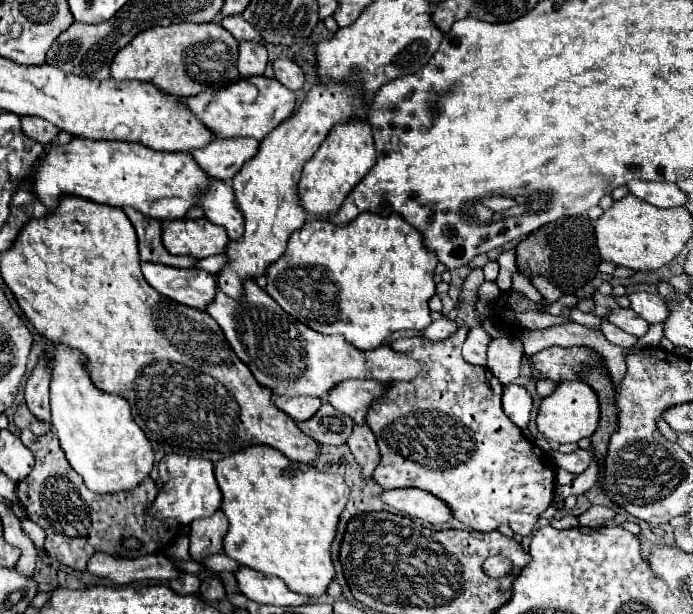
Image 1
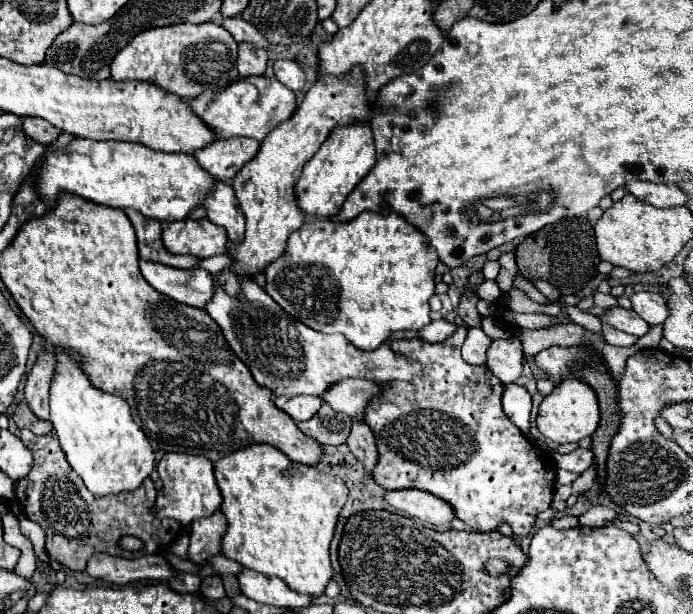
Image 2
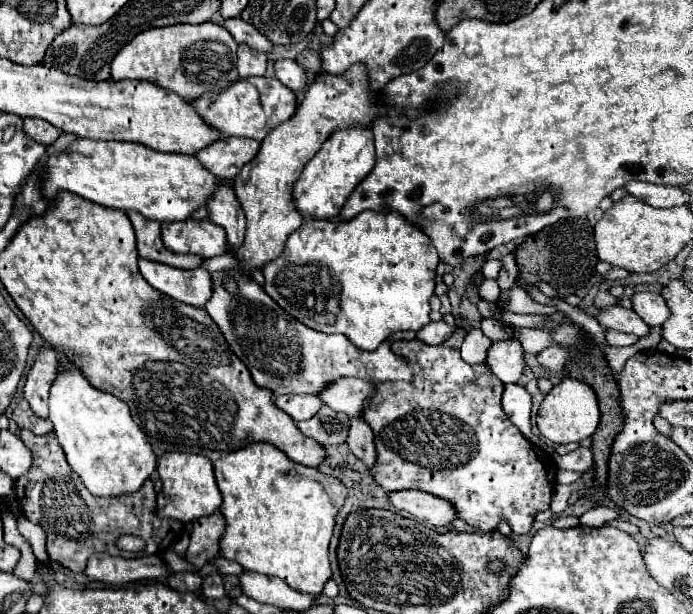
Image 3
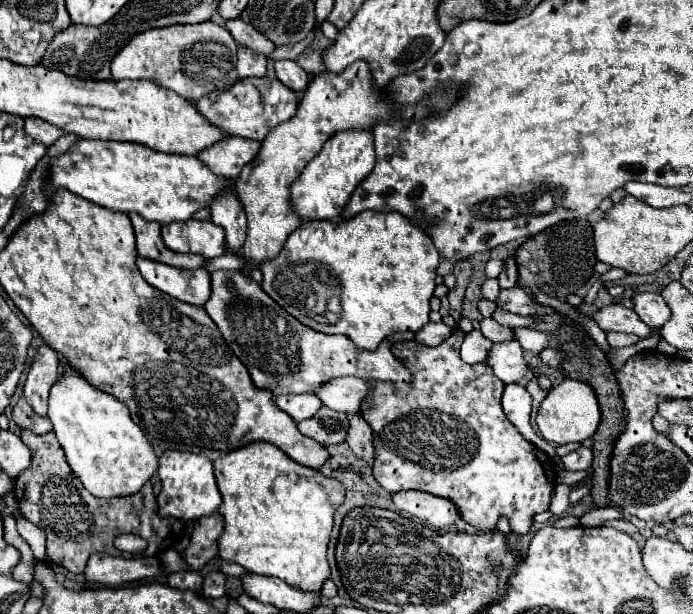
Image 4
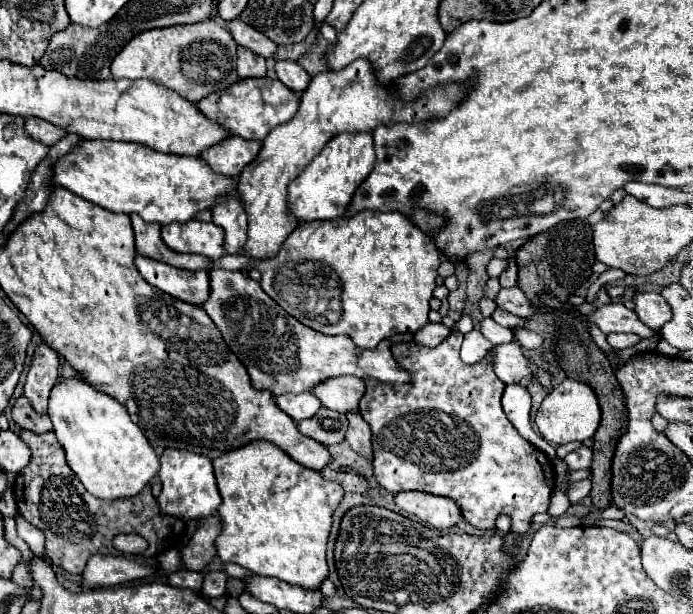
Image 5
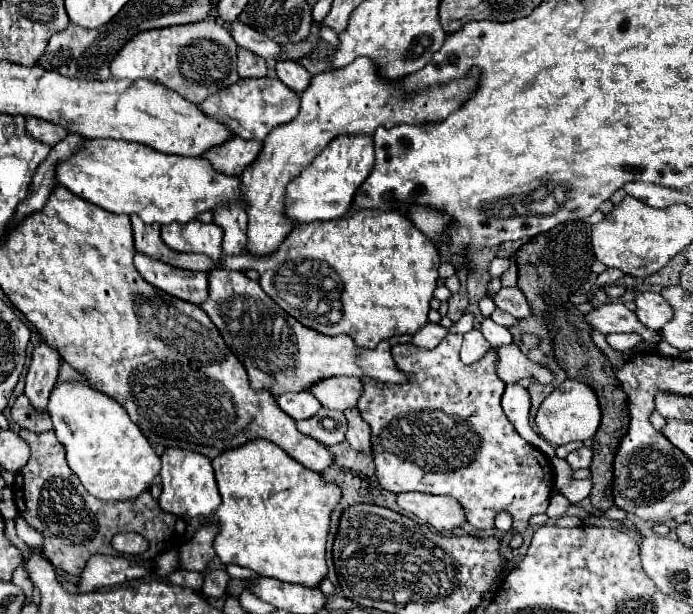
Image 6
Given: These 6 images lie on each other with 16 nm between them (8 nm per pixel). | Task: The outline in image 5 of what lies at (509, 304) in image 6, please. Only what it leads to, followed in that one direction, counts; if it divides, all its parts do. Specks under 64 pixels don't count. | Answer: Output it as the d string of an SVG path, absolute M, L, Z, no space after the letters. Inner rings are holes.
M514 286L514 288L502 288L498 292L498 296L494 298L494 302L496 302L496 306L500 310L506 310L506 312L518 316L518 318L528 318L528 316L534 314L534 308L530 306L528 298L524 296L524 292L518 286Z

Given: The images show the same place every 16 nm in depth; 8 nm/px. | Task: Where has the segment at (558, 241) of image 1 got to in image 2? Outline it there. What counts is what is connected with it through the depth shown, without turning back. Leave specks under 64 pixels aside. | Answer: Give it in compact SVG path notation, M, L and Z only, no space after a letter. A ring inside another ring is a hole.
M586 218L558 220L556 224L550 224L548 228L542 228L540 232L528 236L516 248L516 264L520 274L528 282L536 282L536 280L550 282L554 288L560 290L562 296L574 294L584 287L596 274L598 262L600 258L594 244L594 228Z

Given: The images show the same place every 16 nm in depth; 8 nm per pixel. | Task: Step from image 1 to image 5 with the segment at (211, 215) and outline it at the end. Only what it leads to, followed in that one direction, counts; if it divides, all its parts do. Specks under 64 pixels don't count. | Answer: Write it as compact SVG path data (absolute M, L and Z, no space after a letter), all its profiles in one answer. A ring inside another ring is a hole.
M236 200L216 204L212 222L224 228L224 254L240 254L246 244L246 212Z

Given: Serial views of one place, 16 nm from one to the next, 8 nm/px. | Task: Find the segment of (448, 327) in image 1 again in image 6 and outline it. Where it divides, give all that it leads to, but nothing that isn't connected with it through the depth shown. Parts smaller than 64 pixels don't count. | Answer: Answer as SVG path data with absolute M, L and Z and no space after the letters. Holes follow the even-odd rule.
M426 324L420 332L416 332L416 336L412 338L412 344L416 348L426 348L426 350L432 350L436 348L436 344L448 334L446 328L442 328L440 324Z

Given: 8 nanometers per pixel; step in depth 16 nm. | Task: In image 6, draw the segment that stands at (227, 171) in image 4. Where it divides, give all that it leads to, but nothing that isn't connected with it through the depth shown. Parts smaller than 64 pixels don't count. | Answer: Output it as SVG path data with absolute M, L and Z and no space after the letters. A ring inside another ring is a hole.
M238 136L226 140L224 144L208 150L204 158L210 160L210 164L228 176L240 176L248 164L252 164L262 150L260 140L240 140Z

